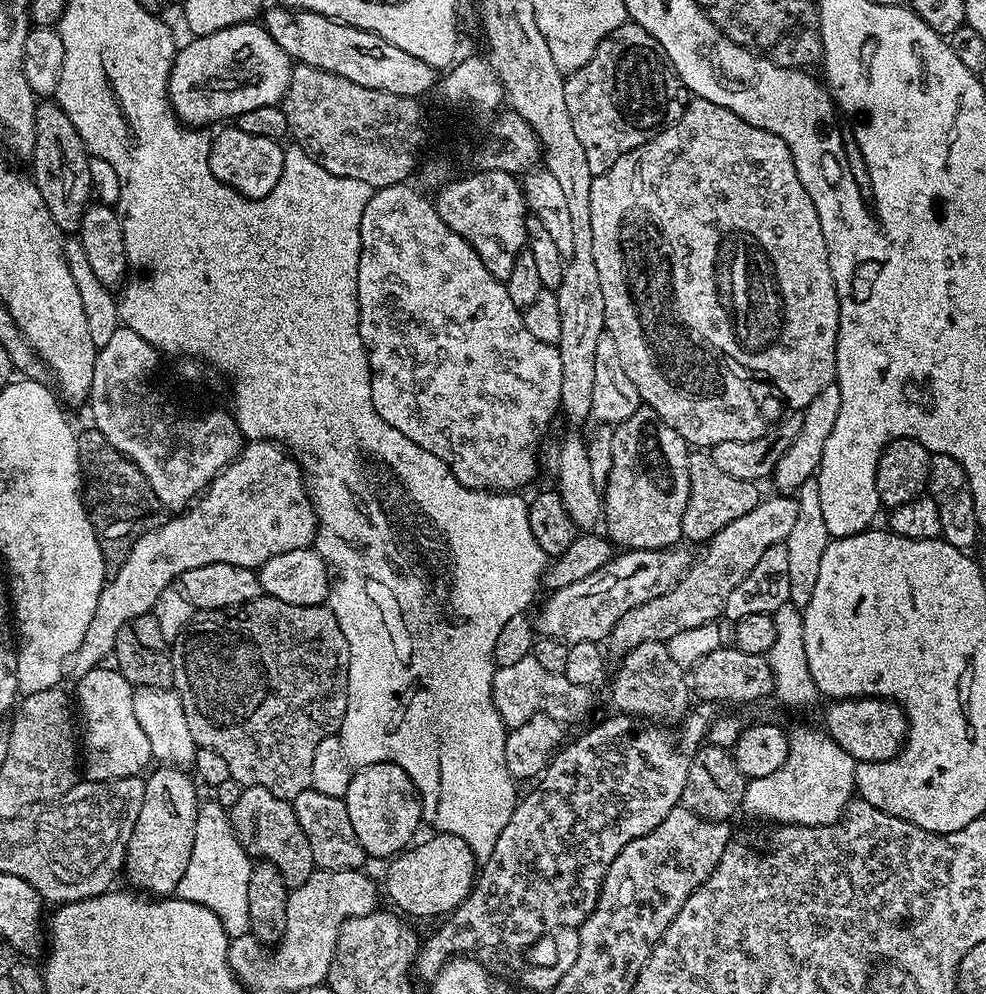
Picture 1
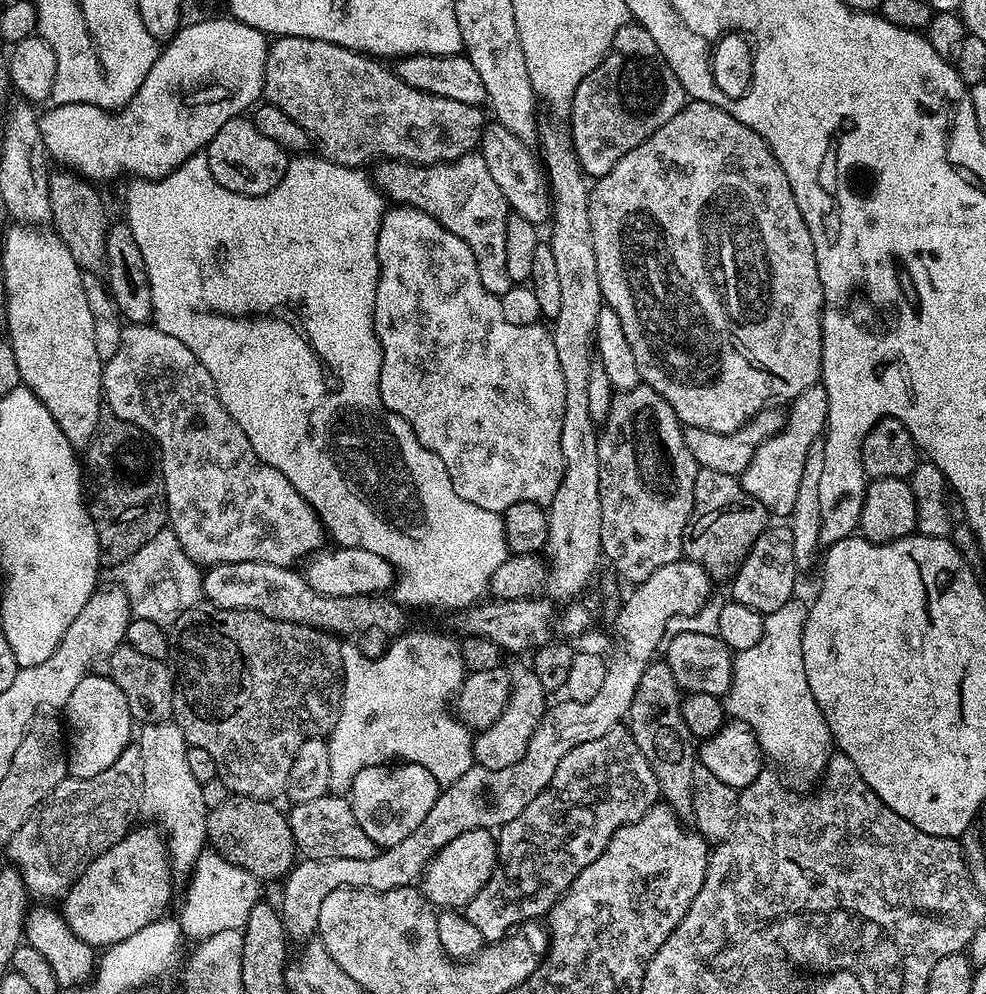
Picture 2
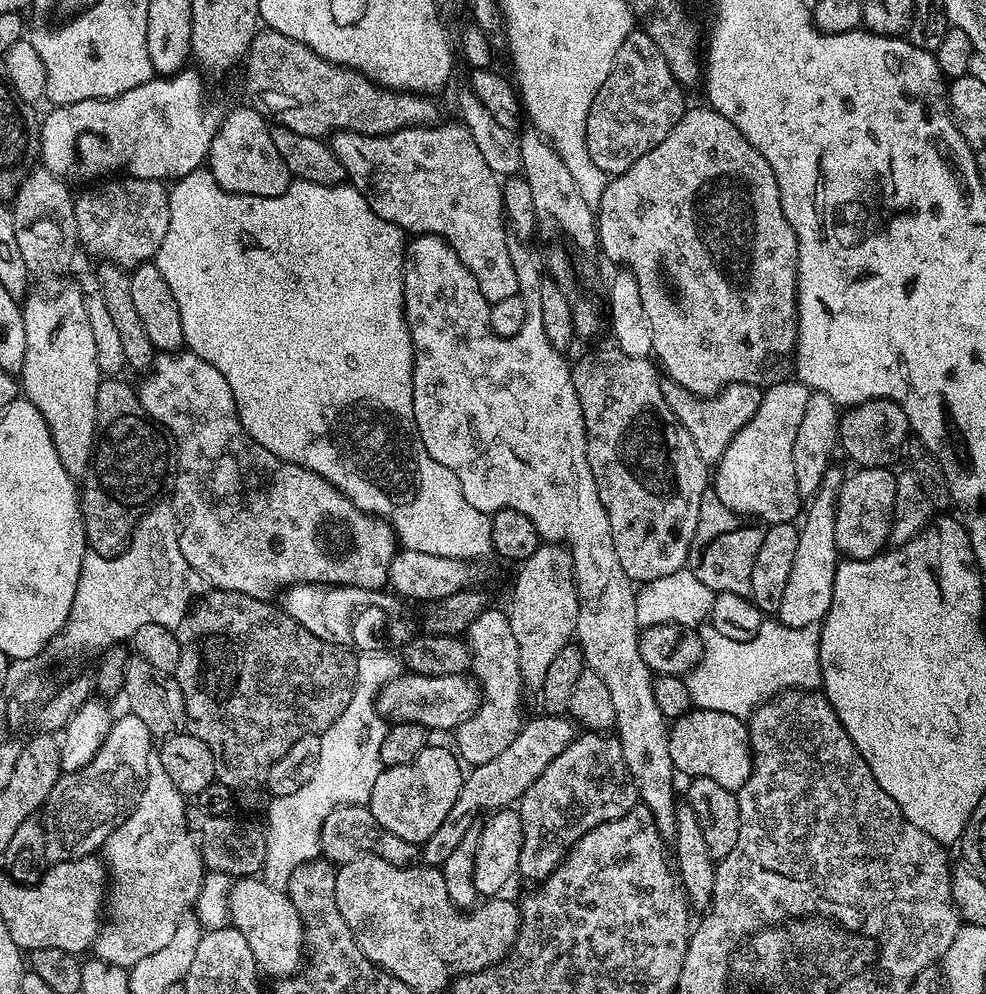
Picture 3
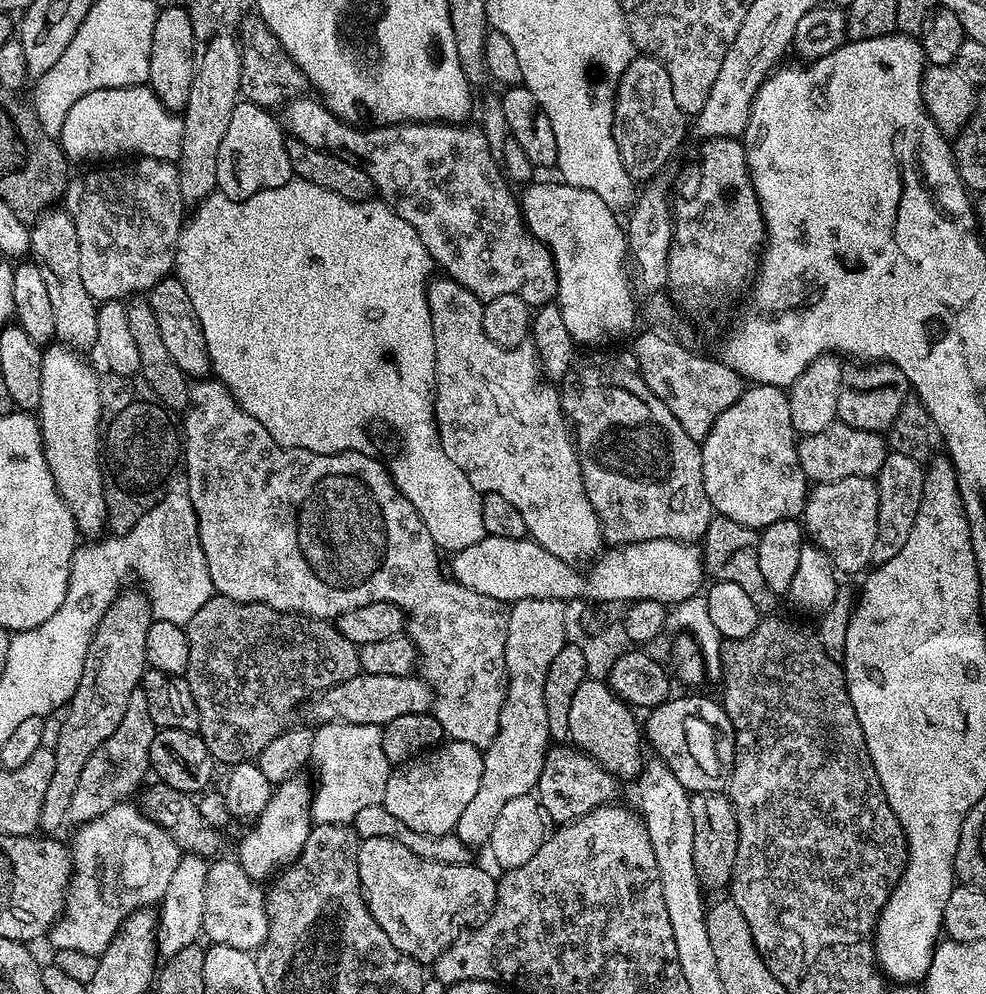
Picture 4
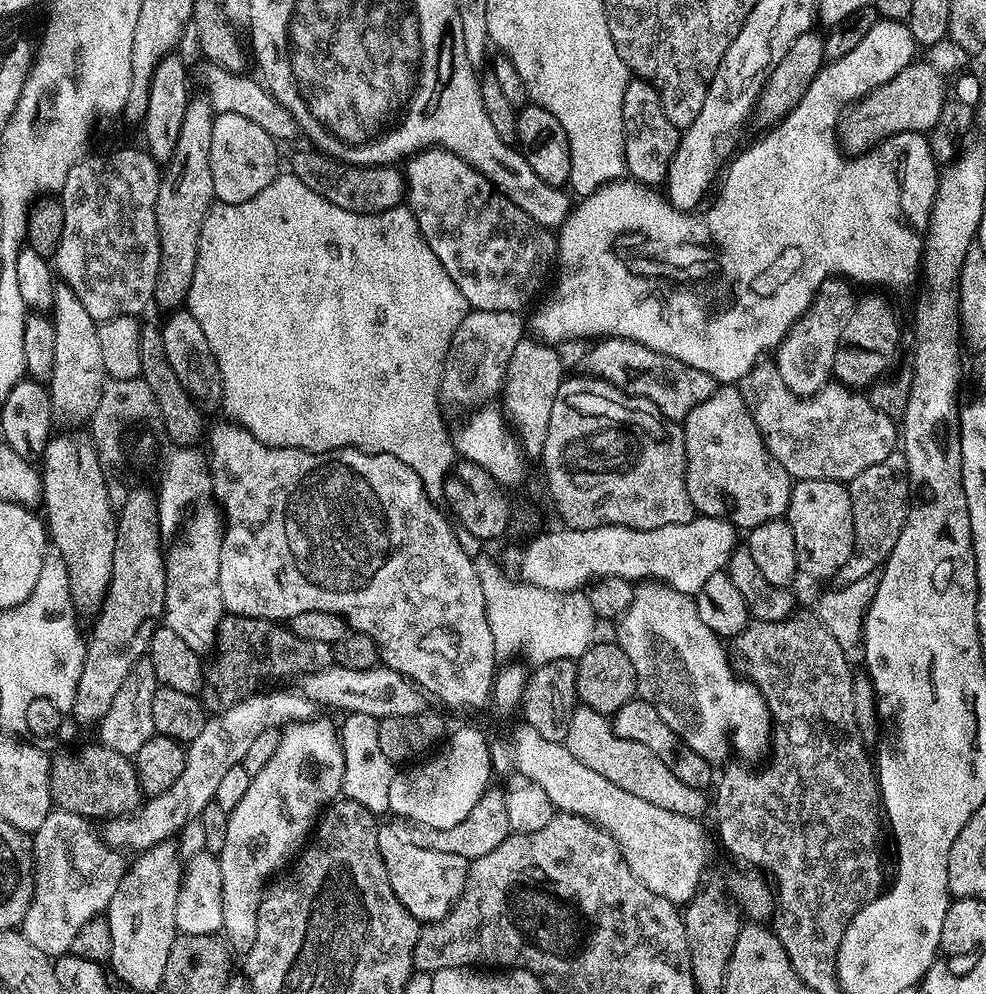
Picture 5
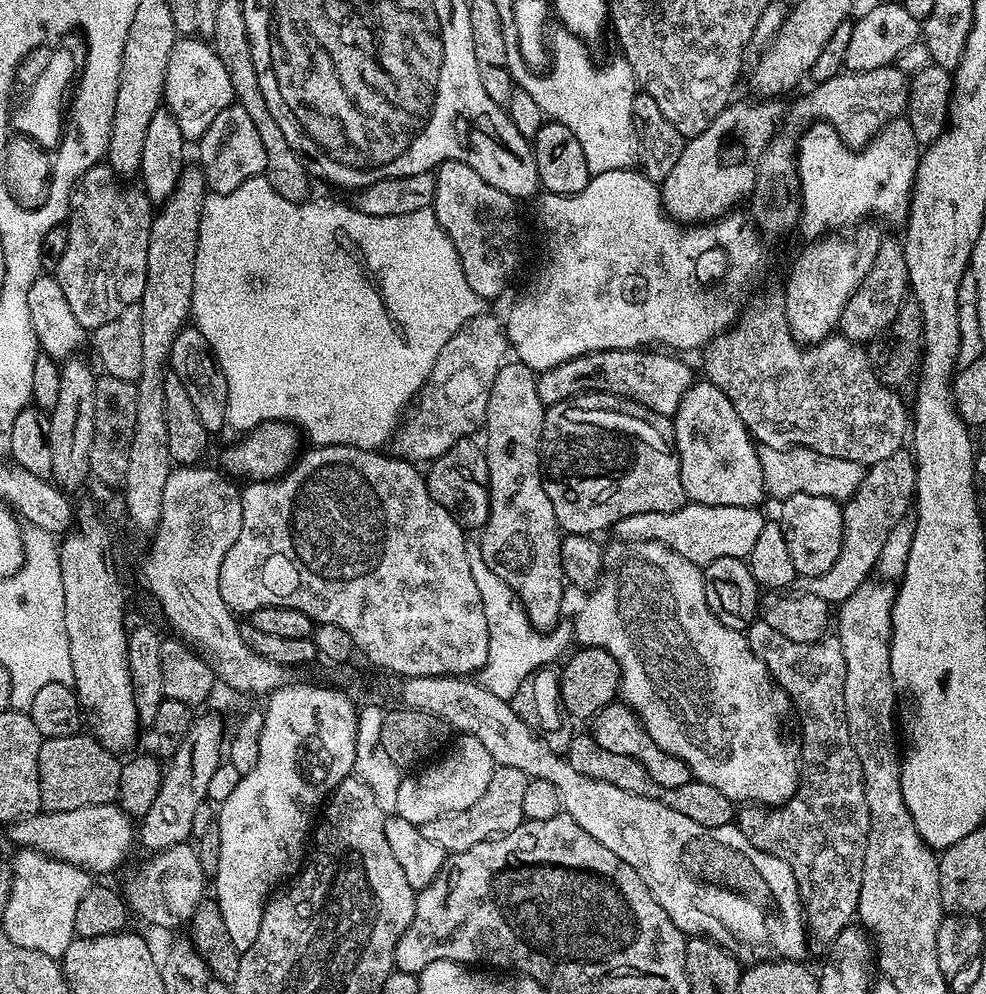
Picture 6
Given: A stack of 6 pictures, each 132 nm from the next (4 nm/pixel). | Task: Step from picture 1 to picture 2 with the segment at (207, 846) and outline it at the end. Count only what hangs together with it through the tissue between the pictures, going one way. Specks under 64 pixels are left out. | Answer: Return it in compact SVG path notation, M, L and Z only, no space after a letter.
M211 850L200 854L188 882L178 923L181 933L193 940L201 940L226 929L243 929L250 910L259 903L260 896L257 895L262 888L255 876Z

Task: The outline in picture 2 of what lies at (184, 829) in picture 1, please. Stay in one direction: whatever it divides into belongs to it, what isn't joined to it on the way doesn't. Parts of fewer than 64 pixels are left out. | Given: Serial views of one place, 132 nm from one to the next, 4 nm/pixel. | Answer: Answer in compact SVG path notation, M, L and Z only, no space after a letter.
M156 826L148 827L152 828L133 827L114 846L95 856L62 897L64 921L68 923L70 930L74 930L74 934L78 934L78 938L82 938L82 942L92 945L93 949L110 948L138 934L138 930L150 926L167 913L164 911L172 900L172 880L174 881L172 861L168 858L168 846L161 829Z

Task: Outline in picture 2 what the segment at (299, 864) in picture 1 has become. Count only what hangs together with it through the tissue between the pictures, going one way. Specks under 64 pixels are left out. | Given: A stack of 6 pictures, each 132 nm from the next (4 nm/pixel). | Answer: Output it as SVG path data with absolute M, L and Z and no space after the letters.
M229 794L222 806L208 813L208 839L211 851L234 866L241 867L258 881L283 881L298 860L296 843L288 825L288 817L276 809L271 800Z

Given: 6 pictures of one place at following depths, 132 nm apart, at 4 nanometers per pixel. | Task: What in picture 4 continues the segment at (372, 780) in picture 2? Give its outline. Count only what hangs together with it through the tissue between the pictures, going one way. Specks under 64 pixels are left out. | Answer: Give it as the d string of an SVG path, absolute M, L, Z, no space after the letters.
M448 740L439 746L411 759L407 764L397 767L389 775L384 786L383 806L398 818L410 830L418 830L418 834L431 836L447 836L455 829L458 818L462 818L462 810L474 799L478 790L478 782L482 782L482 766L484 754L481 749L470 746L468 742Z

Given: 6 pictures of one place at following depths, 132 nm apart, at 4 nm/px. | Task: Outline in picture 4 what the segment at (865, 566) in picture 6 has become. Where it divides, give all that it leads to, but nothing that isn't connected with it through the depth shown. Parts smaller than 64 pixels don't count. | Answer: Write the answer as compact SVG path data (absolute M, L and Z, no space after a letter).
M889 451L882 462L880 471L874 477L878 490L878 534L874 538L873 565L886 563L898 554L898 550L902 550L902 546L906 546L906 538L910 538L910 529L914 527L914 518L918 518L924 474L921 461L906 458L906 454Z

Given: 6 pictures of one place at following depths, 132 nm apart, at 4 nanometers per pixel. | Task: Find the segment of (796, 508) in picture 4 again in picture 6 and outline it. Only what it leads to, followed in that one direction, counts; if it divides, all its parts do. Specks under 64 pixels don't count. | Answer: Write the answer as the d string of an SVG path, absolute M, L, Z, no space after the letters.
M706 378L697 379L686 390L674 417L674 447L680 459L685 497L706 506L754 508L766 500L757 441L738 418L734 402Z

